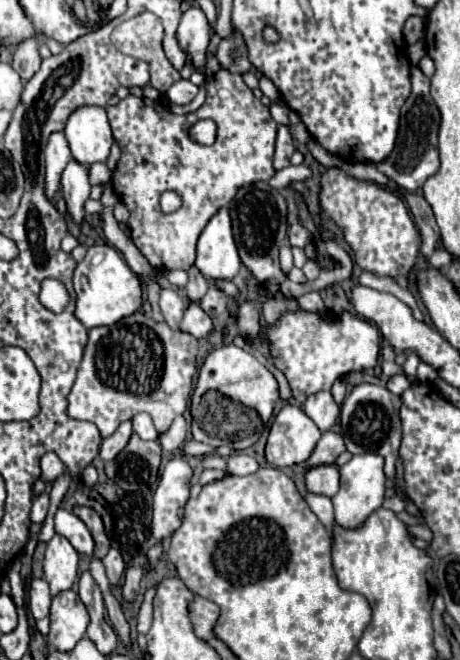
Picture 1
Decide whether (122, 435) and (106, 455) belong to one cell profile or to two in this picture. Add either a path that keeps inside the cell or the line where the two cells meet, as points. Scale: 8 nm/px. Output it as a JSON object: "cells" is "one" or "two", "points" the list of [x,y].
{"cells":"one","points":[[116,447]]}

